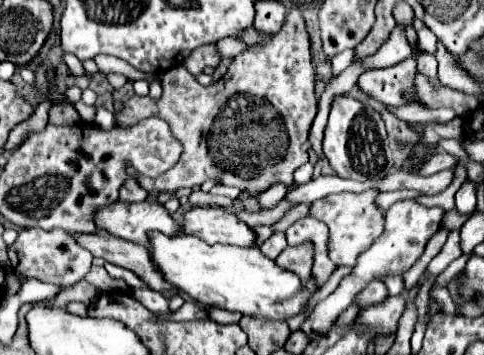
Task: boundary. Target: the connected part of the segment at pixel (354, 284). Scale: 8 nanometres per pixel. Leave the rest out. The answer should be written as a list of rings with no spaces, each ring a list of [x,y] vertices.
[[[400,200],[400,202],[392,204],[388,208],[388,212],[386,212],[384,234],[358,258],[358,264],[356,264],[354,272],[350,276],[342,278],[338,288],[312,310],[308,320],[302,324],[302,330],[308,332],[308,334],[324,334],[332,326],[332,322],[352,304],[356,292],[360,288],[364,288],[370,280],[374,280],[378,274],[384,274],[384,272],[404,274],[406,270],[410,270],[410,266],[424,252],[424,246],[426,246],[428,238],[440,228],[442,216],[444,216],[444,210],[440,210],[440,208],[426,208],[426,206],[418,204],[416,200]]]

